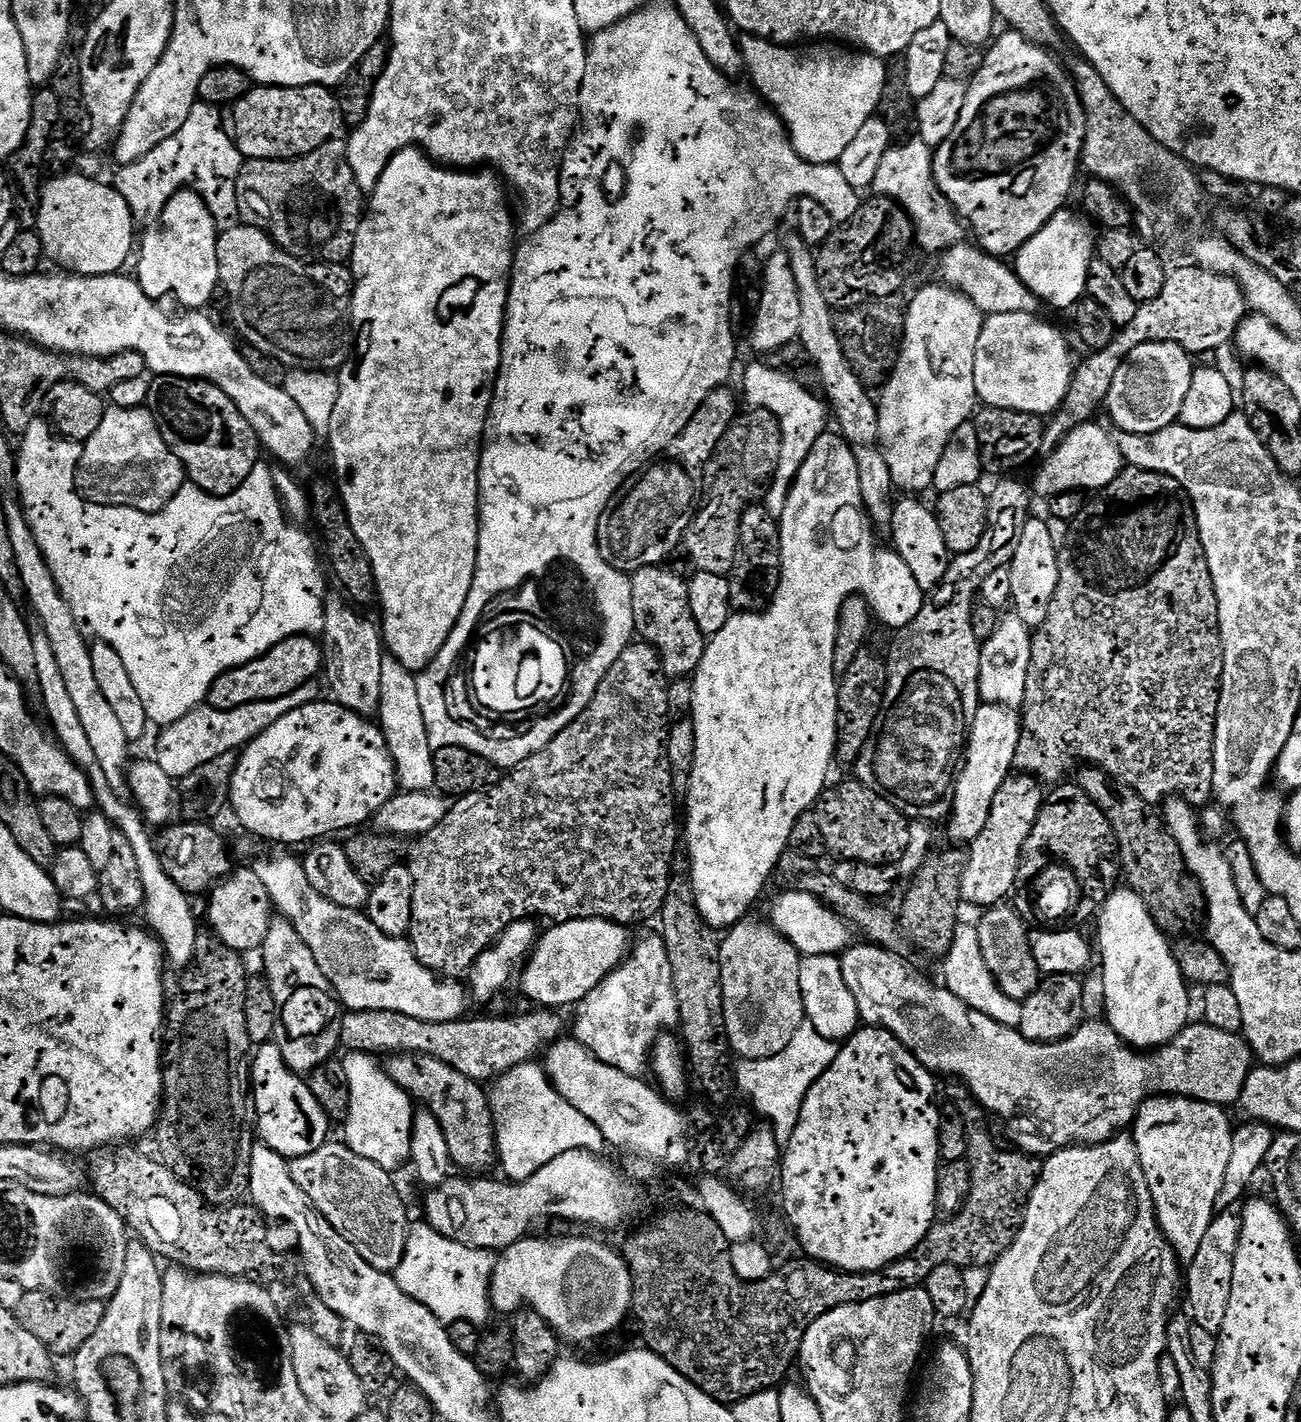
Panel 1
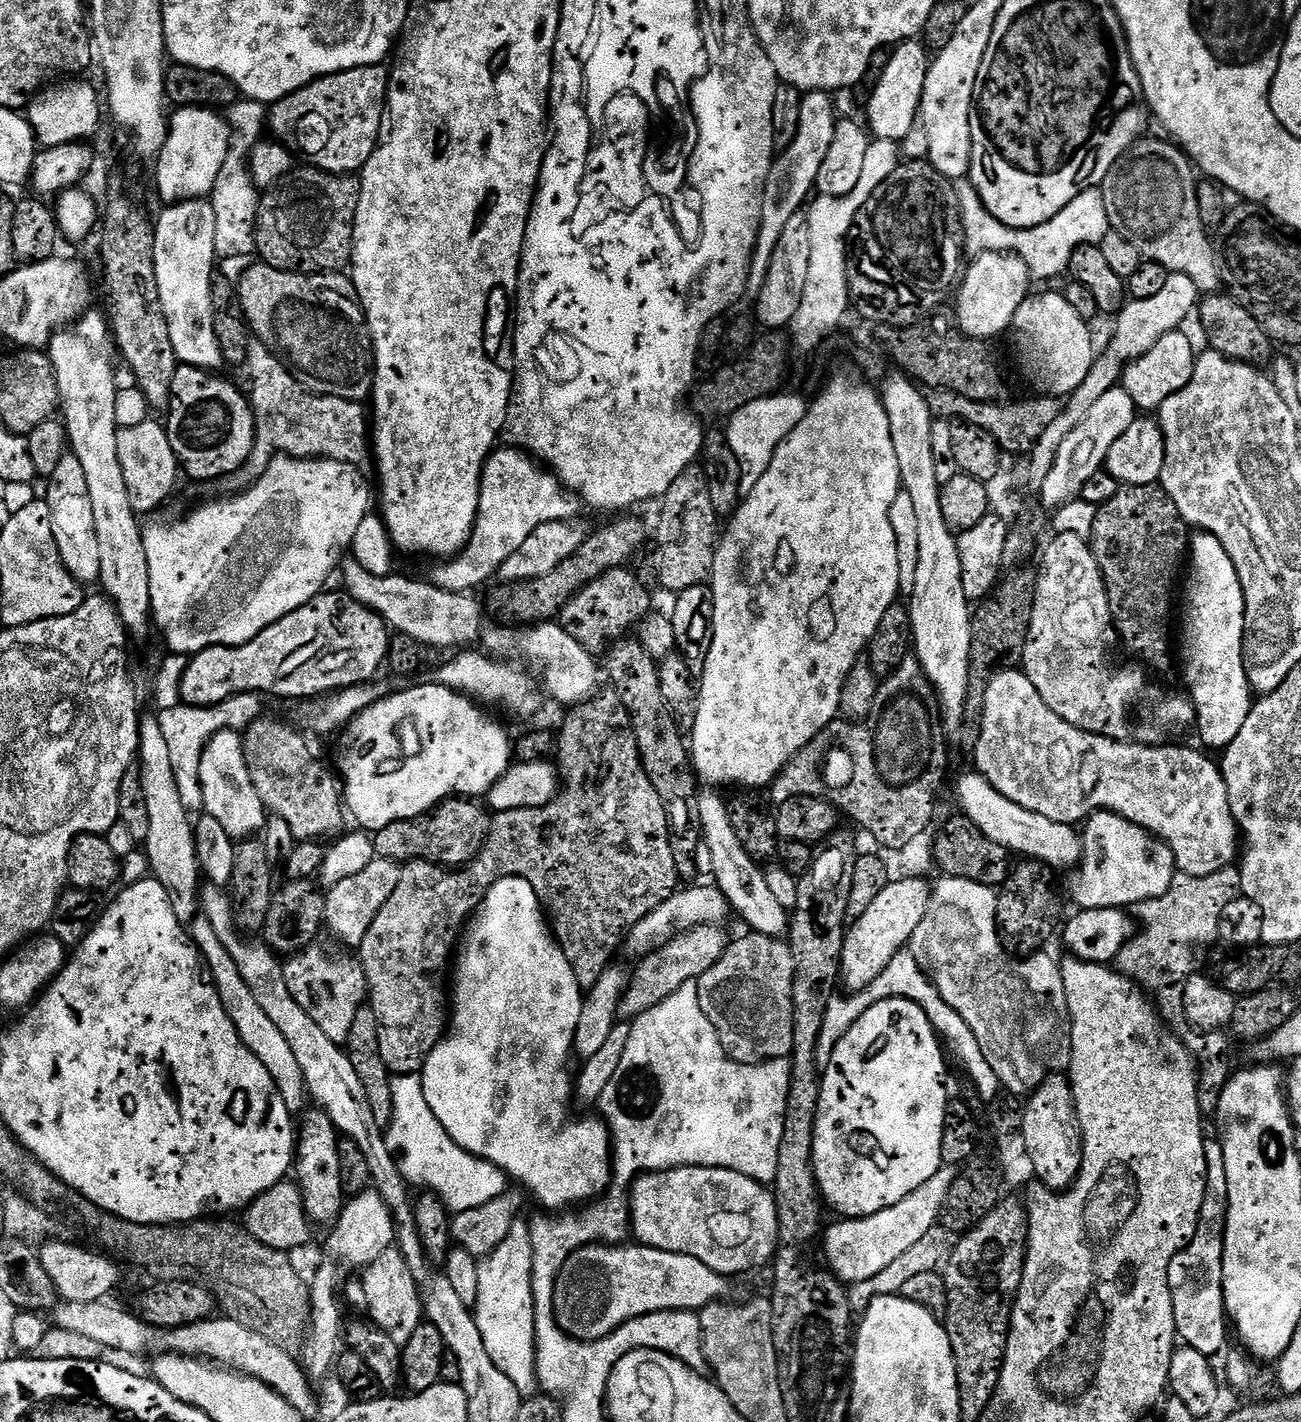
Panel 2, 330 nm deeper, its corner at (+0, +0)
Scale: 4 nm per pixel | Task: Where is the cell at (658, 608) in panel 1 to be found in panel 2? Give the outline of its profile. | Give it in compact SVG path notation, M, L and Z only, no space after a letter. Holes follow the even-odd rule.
M627 567L610 570L594 582L590 582L581 592L574 594L558 617L560 627L588 652L604 654L609 651L610 642L627 637L628 632L637 627L653 611L652 596L648 588Z

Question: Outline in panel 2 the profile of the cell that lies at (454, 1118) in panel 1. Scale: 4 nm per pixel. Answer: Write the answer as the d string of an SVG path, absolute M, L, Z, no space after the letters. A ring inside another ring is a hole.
M320 946L304 949L302 952L289 955L284 964L286 986L290 986L290 994L318 1026L335 1044L343 1045L348 1039L350 1026L354 1026L354 1014L365 1007L368 994L368 983L364 981L364 967L359 959L348 956L332 957L323 952Z

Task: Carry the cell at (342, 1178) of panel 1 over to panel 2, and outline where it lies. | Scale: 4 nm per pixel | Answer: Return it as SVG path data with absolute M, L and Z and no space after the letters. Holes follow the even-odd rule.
M397 1248L388 1249L366 1267L360 1281L366 1294L367 1317L396 1345L404 1347L424 1318L419 1288L406 1266L404 1255Z

